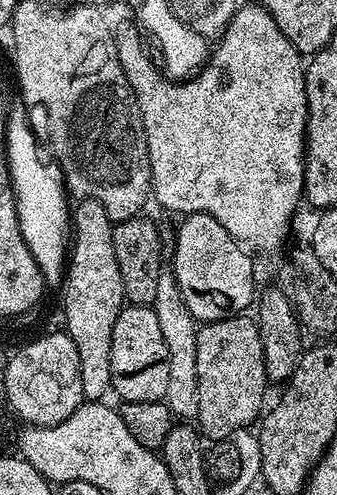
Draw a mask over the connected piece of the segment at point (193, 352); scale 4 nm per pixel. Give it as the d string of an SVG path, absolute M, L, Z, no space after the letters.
M165 270L157 280L157 293L151 305L157 314L161 334L169 351L169 384L164 401L174 417L193 420L199 415L200 398L197 391L197 322L181 296L174 271Z

